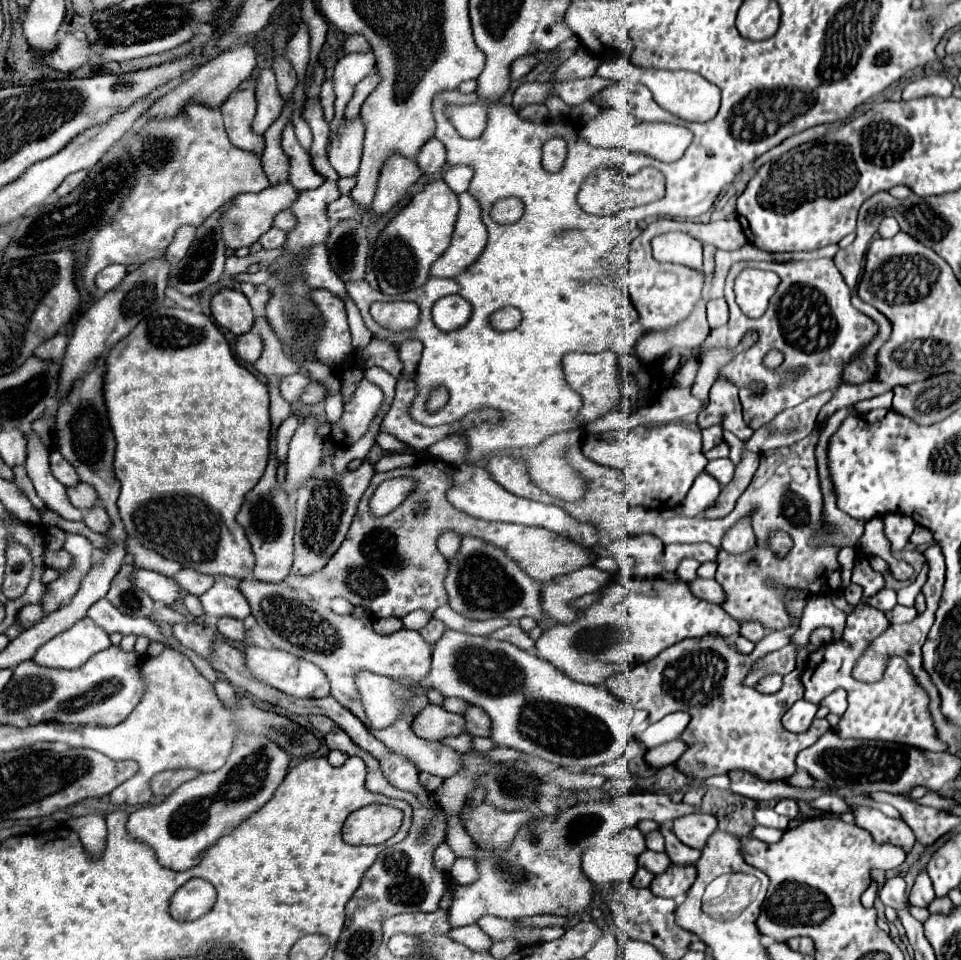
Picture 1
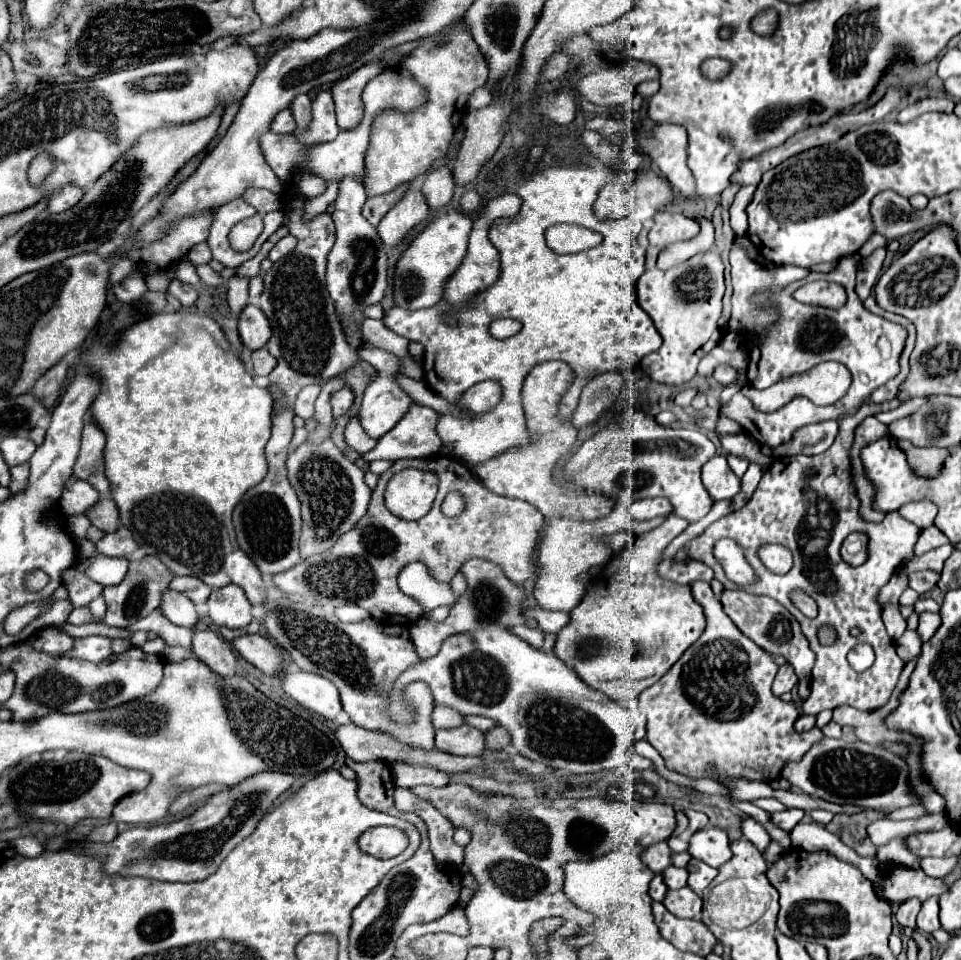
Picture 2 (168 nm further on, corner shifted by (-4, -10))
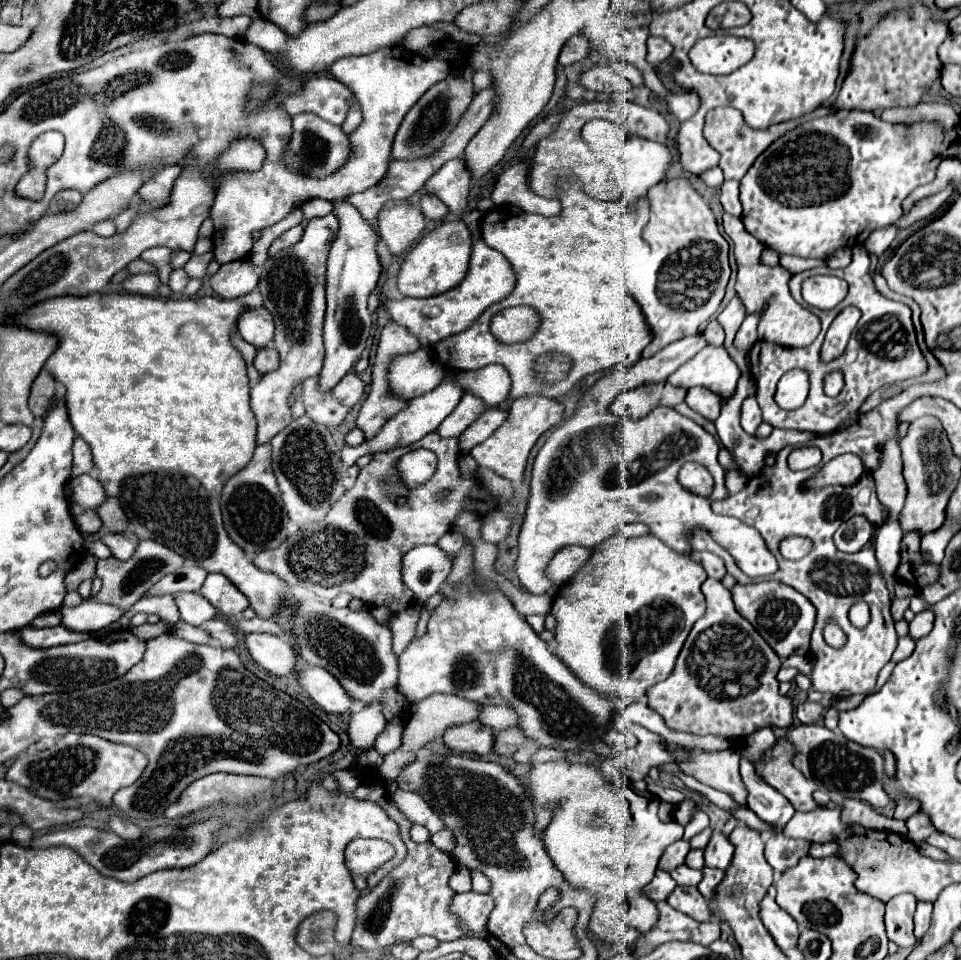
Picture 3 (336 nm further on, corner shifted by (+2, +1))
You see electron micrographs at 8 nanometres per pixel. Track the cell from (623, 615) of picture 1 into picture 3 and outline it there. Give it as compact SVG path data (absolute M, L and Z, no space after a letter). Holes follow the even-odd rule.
M614 534L592 552L582 570L576 572L554 598L552 616L556 618L554 638L558 642L554 654L580 676L586 686L618 698L638 700L646 694L648 686L668 678L690 628L704 616L706 602L700 584L706 580L706 572L700 564L692 562L688 554L672 552L654 534L638 538Z

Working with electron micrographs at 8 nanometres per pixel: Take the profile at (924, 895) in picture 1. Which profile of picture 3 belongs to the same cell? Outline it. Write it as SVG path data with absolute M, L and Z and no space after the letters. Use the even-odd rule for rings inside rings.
M918 902L916 914L914 914L914 936L920 940L924 932L930 926L930 916L932 916L932 902Z

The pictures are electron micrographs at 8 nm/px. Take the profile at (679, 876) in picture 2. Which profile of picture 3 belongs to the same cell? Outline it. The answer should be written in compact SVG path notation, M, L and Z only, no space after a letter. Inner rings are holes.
M678 866L674 870L670 870L670 876L680 884L680 886L696 886L702 880L702 872L700 870L692 870L688 866Z

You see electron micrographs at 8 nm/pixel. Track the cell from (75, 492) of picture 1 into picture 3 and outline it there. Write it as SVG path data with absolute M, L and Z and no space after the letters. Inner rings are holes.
M106 498L104 504L100 504L100 508L96 512L104 522L104 530L108 530L108 532L124 532L126 530L128 518L122 512L116 498Z

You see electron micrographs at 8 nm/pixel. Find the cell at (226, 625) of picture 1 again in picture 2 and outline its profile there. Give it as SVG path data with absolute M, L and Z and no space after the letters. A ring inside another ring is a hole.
M242 635L234 639L232 645L248 663L258 667L264 675L280 675L284 667L284 655L276 645L272 645L270 639L262 635Z

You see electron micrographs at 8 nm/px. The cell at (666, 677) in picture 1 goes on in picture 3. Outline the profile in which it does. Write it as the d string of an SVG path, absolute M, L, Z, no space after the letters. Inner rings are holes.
M706 578L702 594L708 604L706 614L688 634L674 664L674 672L646 690L648 706L676 732L696 736L714 734L730 742L746 740L752 732L766 726L790 728L794 706L790 696L782 696L778 692L776 672L782 664L780 658L754 630L754 626L736 612L732 594L720 580ZM740 676L746 676L746 684L742 684ZM734 682L738 682L740 688L728 688L728 684Z

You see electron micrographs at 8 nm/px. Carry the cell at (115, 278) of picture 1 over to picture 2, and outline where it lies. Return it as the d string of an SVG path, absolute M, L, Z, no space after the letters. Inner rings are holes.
M134 273L130 275L128 279L124 279L120 285L114 285L114 293L120 301L124 303L132 303L132 301L138 301L144 293L148 291L146 283L142 281L142 275Z

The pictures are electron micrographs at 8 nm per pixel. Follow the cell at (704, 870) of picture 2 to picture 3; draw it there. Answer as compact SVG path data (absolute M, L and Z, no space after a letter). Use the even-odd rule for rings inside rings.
M704 866L702 868L702 880L700 880L700 884L698 884L698 890L700 890L700 894L704 896L704 898L712 898L712 892L714 892L714 888L720 884L720 880L724 878L724 870L720 870L720 868L710 868L710 866Z

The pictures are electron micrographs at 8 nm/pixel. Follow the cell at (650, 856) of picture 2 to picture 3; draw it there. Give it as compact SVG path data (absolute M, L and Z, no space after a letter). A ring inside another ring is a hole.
M678 840L678 842L670 844L670 848L666 848L666 852L662 854L662 858L658 862L658 868L672 870L672 868L684 864L684 858L686 858L688 850L690 850L690 844L686 840Z

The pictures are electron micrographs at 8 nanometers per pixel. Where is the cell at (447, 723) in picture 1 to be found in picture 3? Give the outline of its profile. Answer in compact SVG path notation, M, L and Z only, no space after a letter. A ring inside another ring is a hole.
M466 722L448 728L442 736L444 744L454 752L468 752L468 754L488 754L492 752L494 744L494 730L484 726L482 722Z

